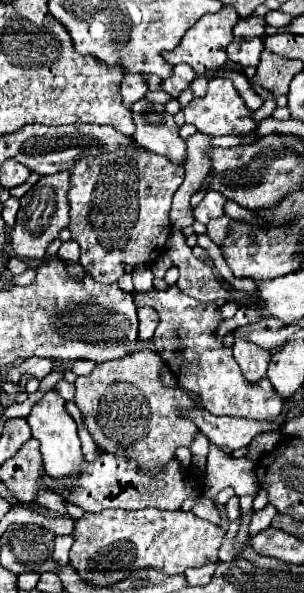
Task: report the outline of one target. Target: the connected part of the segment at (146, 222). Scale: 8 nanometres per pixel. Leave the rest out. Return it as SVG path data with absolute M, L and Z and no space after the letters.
M132 145L132 147L126 147L126 149L116 149L116 151L110 151L110 153L102 153L102 155L98 155L98 157L82 157L80 161L76 161L74 163L74 167L72 167L72 179L70 179L70 183L72 183L72 187L70 187L70 191L68 191L68 201L70 201L70 233L72 233L72 241L76 241L78 245L80 245L80 263L82 263L82 267L86 269L86 273L90 273L92 277L94 277L94 281L98 281L98 283L106 283L106 285L110 285L110 283L116 283L126 271L124 271L124 267L126 265L132 265L132 267L136 267L136 265L152 265L164 251L164 245L166 245L166 241L168 241L168 235L170 235L170 231L172 231L172 227L170 227L170 221L168 221L168 211L170 211L170 205L172 205L172 197L174 197L174 193L176 193L176 189L180 187L180 183L182 183L182 177L184 177L184 167L182 165L176 165L176 163L172 163L172 161L166 161L166 157L158 157L158 153L150 153L150 151L144 151L144 149L140 149L138 145Z

